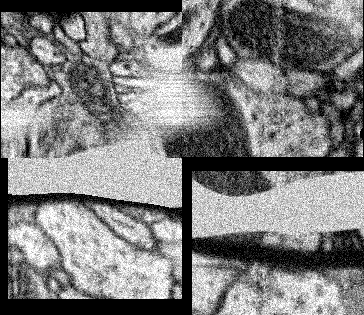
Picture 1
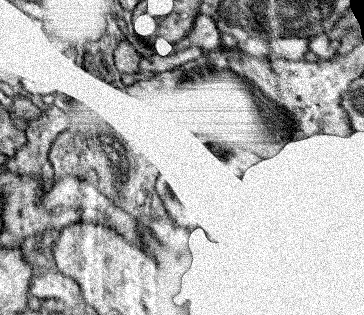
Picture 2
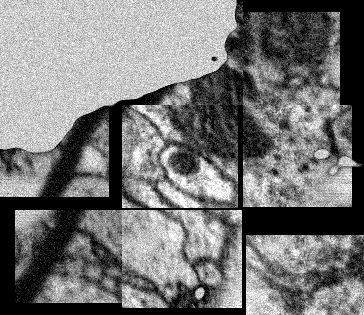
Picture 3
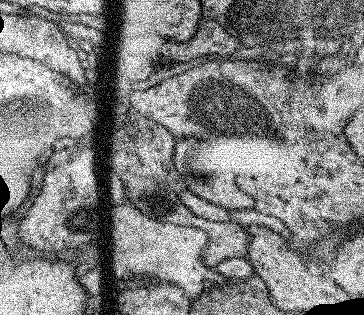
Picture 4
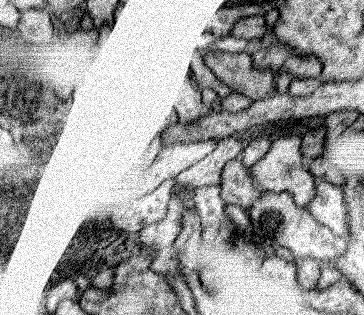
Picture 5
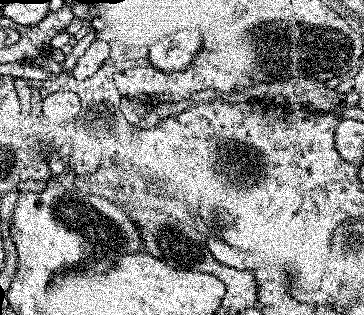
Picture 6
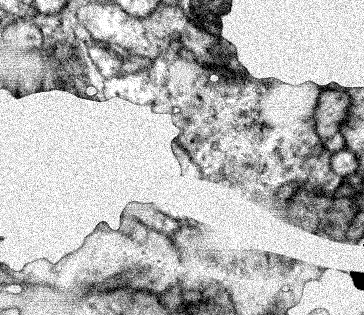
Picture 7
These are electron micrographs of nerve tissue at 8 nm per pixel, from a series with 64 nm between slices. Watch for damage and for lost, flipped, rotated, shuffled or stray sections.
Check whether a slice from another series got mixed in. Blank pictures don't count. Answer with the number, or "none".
5

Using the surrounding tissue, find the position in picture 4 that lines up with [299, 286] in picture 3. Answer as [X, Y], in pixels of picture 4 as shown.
[323, 242]

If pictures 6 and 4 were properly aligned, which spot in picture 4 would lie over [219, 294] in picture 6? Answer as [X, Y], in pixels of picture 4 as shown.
[195, 241]

